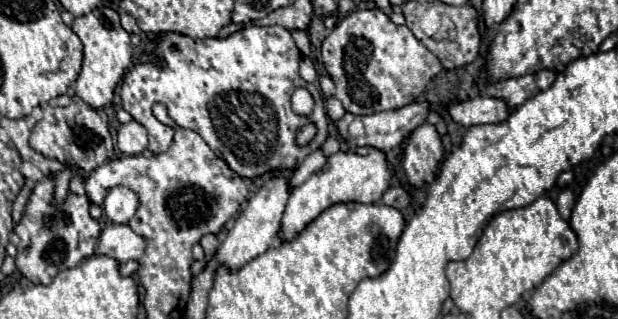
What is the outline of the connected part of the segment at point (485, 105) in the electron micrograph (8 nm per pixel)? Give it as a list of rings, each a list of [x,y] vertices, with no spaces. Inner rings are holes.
[[[478,96],[466,102],[450,102],[448,112],[460,126],[468,128],[474,124],[500,124],[508,118],[510,108],[502,98]]]

